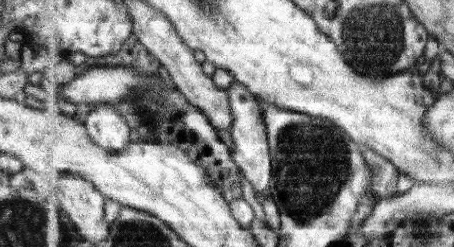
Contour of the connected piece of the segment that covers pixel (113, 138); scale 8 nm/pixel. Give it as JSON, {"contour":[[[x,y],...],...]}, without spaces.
{"contour":[[[106,103],[91,111],[85,120],[91,136],[97,143],[111,150],[125,150],[133,143],[133,128],[115,105]]]}

